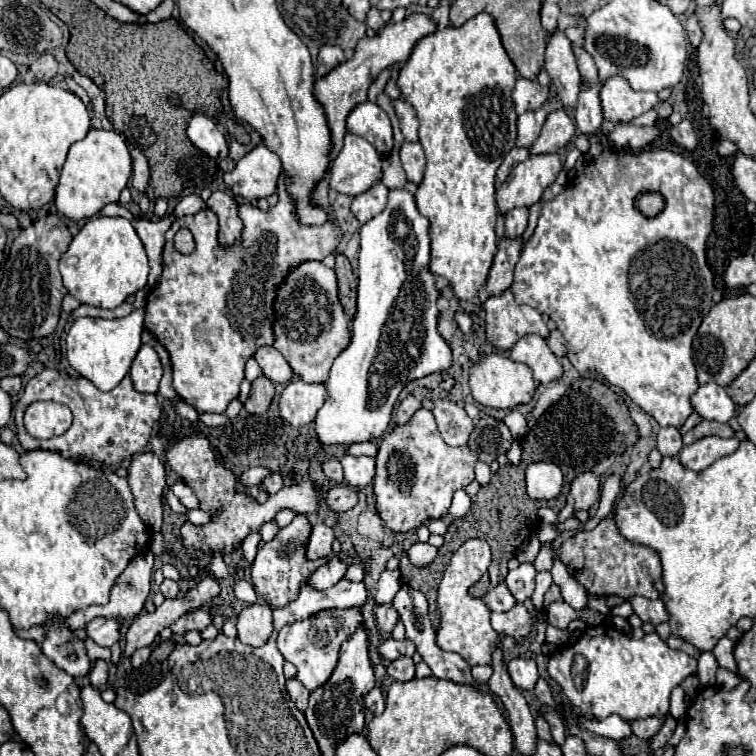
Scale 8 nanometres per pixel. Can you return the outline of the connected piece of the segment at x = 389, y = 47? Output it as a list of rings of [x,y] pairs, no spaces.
[[[411,13],[407,15],[401,23],[395,25],[385,25],[383,29],[377,31],[375,37],[363,37],[357,41],[355,53],[349,61],[337,65],[331,73],[327,73],[325,77],[315,81],[315,97],[317,101],[323,105],[325,115],[329,119],[329,129],[331,129],[331,137],[333,137],[333,149],[331,149],[331,159],[337,157],[337,151],[341,151],[343,147],[343,137],[345,137],[345,119],[351,113],[351,109],[357,103],[365,103],[367,101],[367,89],[369,85],[375,81],[375,77],[391,67],[393,63],[405,63],[415,47],[415,43],[429,35],[435,33],[437,25],[429,15],[423,13]]]

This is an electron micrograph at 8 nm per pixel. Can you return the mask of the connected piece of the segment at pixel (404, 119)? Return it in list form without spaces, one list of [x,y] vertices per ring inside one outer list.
[[[397,99],[397,101],[393,101],[393,107],[395,107],[395,113],[401,121],[401,131],[405,135],[405,141],[417,141],[419,139],[417,137],[419,123],[417,123],[417,117],[415,117],[415,111],[413,111],[411,103],[405,103],[403,99]]]

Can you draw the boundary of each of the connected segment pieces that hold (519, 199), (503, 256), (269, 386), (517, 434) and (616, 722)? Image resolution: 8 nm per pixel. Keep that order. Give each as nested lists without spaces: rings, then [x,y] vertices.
[[[531,155],[519,163],[507,181],[497,189],[497,205],[501,213],[513,207],[531,207],[543,195],[543,191],[555,181],[561,171],[561,155]]]
[[[505,237],[499,241],[499,251],[493,259],[489,279],[487,279],[485,287],[481,289],[481,301],[509,289],[509,285],[513,281],[513,267],[519,259],[521,247],[523,247],[523,237],[517,237],[517,239]]]
[[[257,377],[251,383],[251,393],[247,397],[247,401],[243,403],[243,407],[251,413],[251,415],[261,415],[267,411],[267,407],[271,405],[275,395],[275,385],[273,381],[269,381],[267,377]]]
[[[513,409],[513,411],[509,411],[507,413],[507,417],[503,419],[505,421],[505,425],[509,427],[509,431],[511,431],[511,435],[513,435],[513,439],[523,439],[525,437],[525,433],[527,433],[527,421],[525,421],[525,417],[517,411],[517,409]]]
[[[577,715],[577,725],[581,729],[587,729],[595,735],[601,735],[601,737],[609,737],[609,739],[615,739],[615,741],[621,741],[625,737],[631,735],[631,727],[627,721],[623,721],[619,715],[609,715],[607,719],[591,719],[591,717],[583,717],[583,715]]]

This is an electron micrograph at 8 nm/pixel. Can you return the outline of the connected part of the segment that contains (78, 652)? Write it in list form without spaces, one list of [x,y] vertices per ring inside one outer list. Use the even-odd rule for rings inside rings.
[[[55,617],[45,625],[47,635],[41,645],[43,653],[71,677],[85,677],[91,669],[85,645],[73,635],[71,629],[63,625],[63,617]]]

